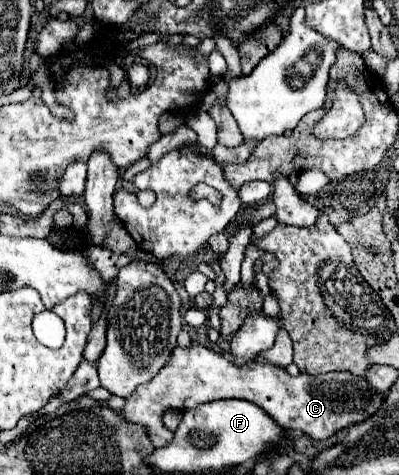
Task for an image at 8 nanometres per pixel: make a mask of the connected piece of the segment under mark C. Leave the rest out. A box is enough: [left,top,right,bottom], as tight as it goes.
[121,341,383,447]

